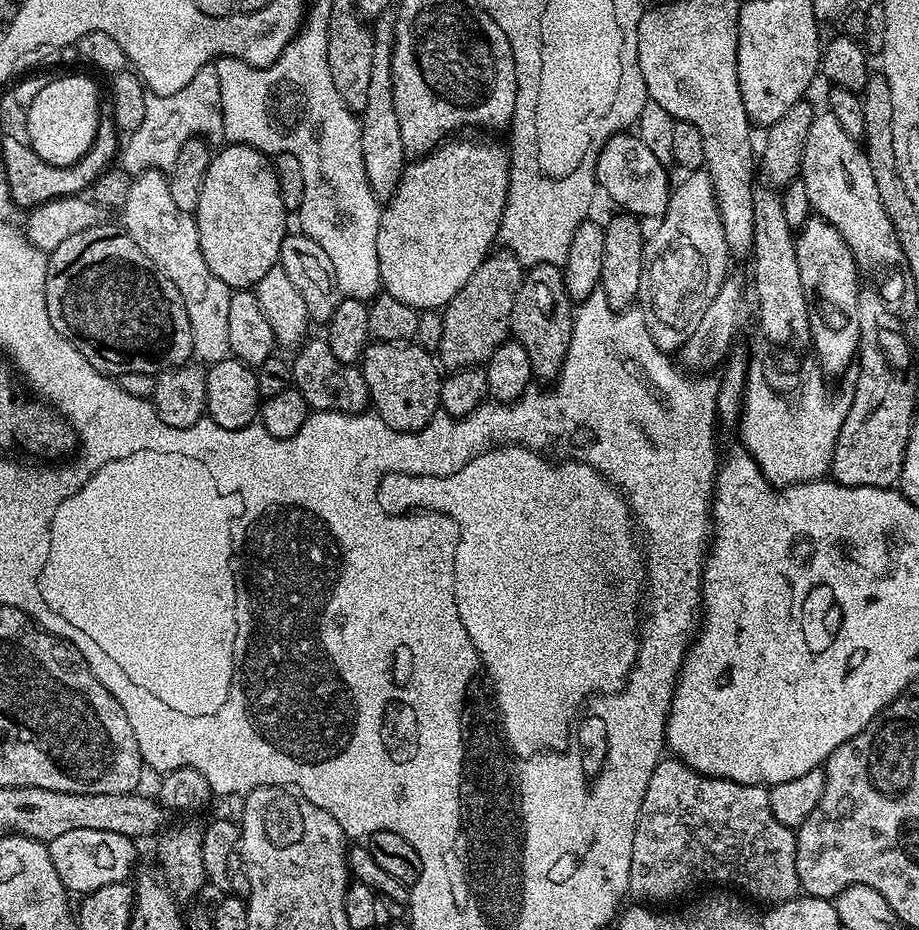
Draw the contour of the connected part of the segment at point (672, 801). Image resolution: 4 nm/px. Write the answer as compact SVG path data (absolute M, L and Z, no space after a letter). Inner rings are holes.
M661 758L654 766L654 774L650 778L650 786L646 786L646 794L642 798L642 810L638 814L638 822L634 830L634 850L630 854L630 882L629 893L640 902L656 902L652 900L676 900L687 892L695 890L699 884L733 884L745 897L759 902L764 906L781 904L787 900L793 900L801 891L798 870L796 869L796 834L793 829L782 826L778 818L774 818L774 810L770 808L768 788L758 784L739 784L733 780L723 780L713 776L704 776L701 772L694 771L686 766L683 760L675 758Z

